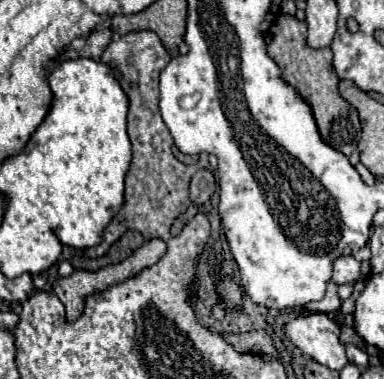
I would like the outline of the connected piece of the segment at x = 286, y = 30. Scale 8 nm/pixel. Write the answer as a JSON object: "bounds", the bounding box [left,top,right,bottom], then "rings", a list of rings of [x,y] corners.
{"bounds":[267,16,361,154],"rings":[[[279,16],[277,22],[271,26],[269,30],[273,34],[273,40],[267,44],[267,54],[275,60],[275,64],[281,68],[281,76],[287,84],[291,84],[297,94],[307,100],[307,104],[311,106],[311,112],[315,116],[319,134],[323,136],[325,144],[331,146],[347,146],[347,154],[355,150],[355,144],[359,142],[361,136],[361,124],[357,118],[357,110],[347,104],[337,90],[337,72],[331,66],[333,62],[333,52],[331,48],[321,48],[321,50],[313,50],[305,44],[305,36],[307,36],[307,26],[305,22],[295,20],[293,16]]]}

